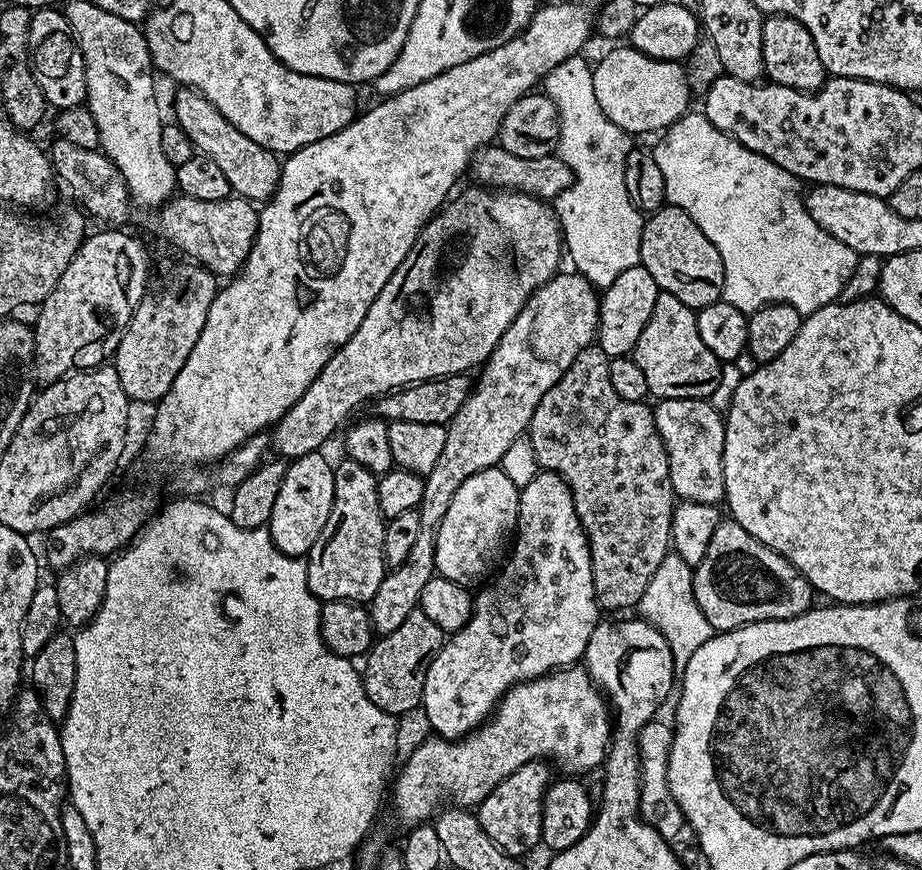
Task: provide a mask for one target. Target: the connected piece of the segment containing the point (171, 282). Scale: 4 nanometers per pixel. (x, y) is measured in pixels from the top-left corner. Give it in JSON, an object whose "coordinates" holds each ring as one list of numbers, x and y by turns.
{"coordinates":[[184,262,176,267,164,279,158,289,147,291,135,308,126,330,112,356,112,367,118,374,119,382,126,391,129,401,157,403,165,396,166,390,173,385,174,378,182,370,182,365,190,356,190,351,198,342,202,334,202,327,206,324,206,316,210,310,210,304,218,291,218,280,207,268,203,268,192,262]]}

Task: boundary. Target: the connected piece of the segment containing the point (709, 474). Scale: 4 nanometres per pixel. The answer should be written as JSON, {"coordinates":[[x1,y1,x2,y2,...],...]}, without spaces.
{"coordinates":[[674,398,655,405,656,429,664,443,670,466,670,486,681,501,719,505,724,500,724,422,725,417,708,400]]}

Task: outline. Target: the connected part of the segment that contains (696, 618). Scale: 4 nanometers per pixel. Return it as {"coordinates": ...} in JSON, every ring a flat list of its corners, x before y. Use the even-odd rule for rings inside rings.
{"coordinates":[[670,554,670,562,666,562,666,568,662,566,662,570,658,570,658,576,652,576,654,582,648,583,638,605,639,615,649,624,653,624,662,634,662,638,666,638,672,651,672,667,676,670,682,670,686,666,686,662,690,662,690,658,698,650,698,646,702,646,702,642,706,642,714,635,710,622,706,622,706,614,702,614,698,602,694,598,693,572,686,572,686,576,680,576,680,568,682,568,682,558],[660,582,664,582,664,584,660,584],[662,586,670,586,670,588,666,588,666,592,660,592,660,590,664,590]]}

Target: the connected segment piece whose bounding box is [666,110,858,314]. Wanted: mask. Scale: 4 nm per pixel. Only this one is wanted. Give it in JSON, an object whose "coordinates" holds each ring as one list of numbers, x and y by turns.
{"coordinates":[[696,110,696,194,670,194,667,203,681,208,714,242,724,267,722,299,730,306,738,306,746,314,756,312,768,304,789,304,802,314,841,299,840,291,856,272,858,257,846,242,838,242,810,214,804,205,801,181,794,174,782,170,770,158,750,150,730,134,726,134]]}

